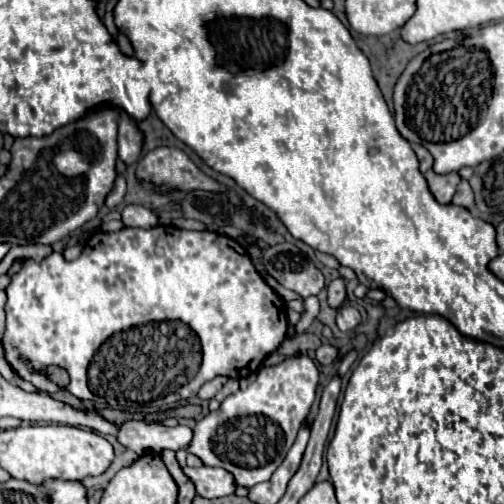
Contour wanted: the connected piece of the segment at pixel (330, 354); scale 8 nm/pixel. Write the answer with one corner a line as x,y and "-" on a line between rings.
322,344
318,350
316,350
316,360
322,364
322,366
328,366
332,364
334,360
338,358
338,350
330,344

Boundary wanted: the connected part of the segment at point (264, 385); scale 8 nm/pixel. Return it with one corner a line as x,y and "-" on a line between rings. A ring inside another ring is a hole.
306,354
284,358
280,364
274,364
274,366
262,366
256,374
256,380
246,390
238,390
236,394
228,396
222,402
220,410
210,412
200,422
196,422
194,440
188,452
196,454
206,466
218,466
232,472
238,486
252,488
264,480
270,480
272,472
280,466
288,448
296,440
296,432
300,430
300,424
308,418
318,384
318,368

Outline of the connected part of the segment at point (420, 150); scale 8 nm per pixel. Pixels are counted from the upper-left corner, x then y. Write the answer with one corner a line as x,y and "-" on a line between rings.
412,144
412,148
414,148
414,152
416,152
418,160
420,160
420,172
430,170
432,168
432,156
430,156
430,152
424,146
420,146
420,144

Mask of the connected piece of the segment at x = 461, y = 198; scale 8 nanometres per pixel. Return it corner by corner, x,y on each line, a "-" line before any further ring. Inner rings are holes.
466,180
460,182
460,186
458,186
452,202
454,202
456,206
464,206
464,208
468,208
470,212
474,212
474,208
476,208
476,206
474,206
474,194
472,194
472,188
470,188
470,184
468,184

